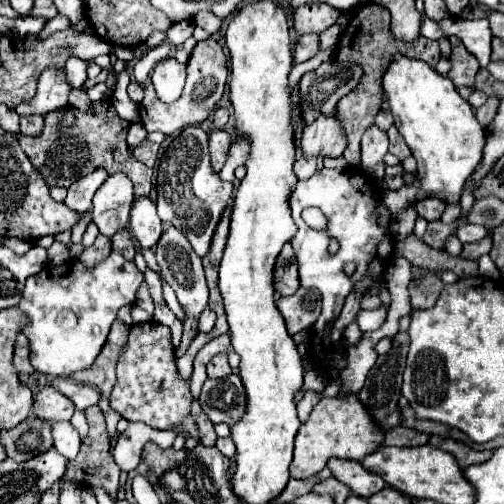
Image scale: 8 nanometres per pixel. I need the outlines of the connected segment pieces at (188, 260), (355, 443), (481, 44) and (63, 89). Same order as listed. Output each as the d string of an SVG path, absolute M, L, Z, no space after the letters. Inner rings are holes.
M167 226L159 244L155 246L155 256L157 256L157 262L161 266L161 272L165 276L165 280L171 284L171 288L175 290L177 294L177 300L185 312L185 320L183 320L183 340L181 340L181 346L187 348L191 344L191 340L199 334L199 328L197 328L197 322L199 322L199 316L201 312L207 308L207 300L209 300L209 290L207 290L207 284L205 284L205 274L203 274L203 264L201 264L201 258L193 252L189 240L185 240L185 234L179 232L177 228L173 226Z
M339 394L335 398L321 398L313 408L309 420L301 424L295 438L295 456L291 462L291 478L311 478L327 466L329 458L349 458L363 460L369 452L383 448L385 428L377 428L373 424L373 416L365 412L357 394Z
M449 18L439 22L441 30L447 36L459 36L465 48L479 60L479 64L485 68L491 60L491 28L489 20L461 20L461 18Z
M47 68L39 78L39 88L37 88L37 94L33 96L33 100L21 102L15 110L19 116L31 116L31 114L45 116L51 110L67 106L69 92L71 92L71 86L65 78L65 72Z

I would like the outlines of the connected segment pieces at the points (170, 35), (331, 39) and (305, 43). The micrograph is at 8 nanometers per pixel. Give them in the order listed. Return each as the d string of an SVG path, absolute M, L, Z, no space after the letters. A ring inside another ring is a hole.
M183 20L183 22L177 22L173 26L173 30L167 32L167 40L173 42L175 46L181 46L187 38L193 36L193 30L195 30L195 24L189 22L189 20Z
M333 24L331 28L327 28L323 34L321 34L321 50L327 50L327 48L333 48L341 36L341 26L339 24Z
M305 34L299 38L295 50L293 50L293 58L295 62L305 62L311 56L315 56L319 52L319 34Z

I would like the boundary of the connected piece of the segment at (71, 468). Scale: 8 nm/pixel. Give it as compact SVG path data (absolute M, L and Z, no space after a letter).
M95 406L87 408L85 416L89 422L89 436L85 444L81 444L77 460L69 462L65 478L79 482L83 488L103 486L111 498L115 498L121 470L111 456L111 440L105 428L103 412Z

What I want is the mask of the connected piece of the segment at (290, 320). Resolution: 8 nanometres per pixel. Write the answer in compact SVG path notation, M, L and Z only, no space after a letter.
M299 288L289 298L279 298L277 308L287 322L289 334L297 334L305 328L311 328L321 314L321 294L315 290Z

